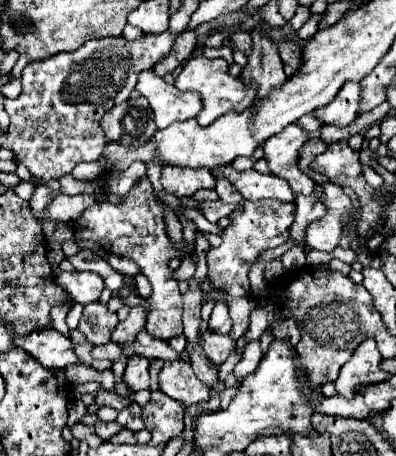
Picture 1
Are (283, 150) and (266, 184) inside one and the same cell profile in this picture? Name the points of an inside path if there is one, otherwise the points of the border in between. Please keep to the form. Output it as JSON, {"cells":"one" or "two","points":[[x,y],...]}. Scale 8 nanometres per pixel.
{"cells":"two","points":[[271,174],[276,175],[277,177],[279,177],[279,179],[283,179],[283,181],[286,181],[290,185],[291,191],[294,193],[295,196]]}

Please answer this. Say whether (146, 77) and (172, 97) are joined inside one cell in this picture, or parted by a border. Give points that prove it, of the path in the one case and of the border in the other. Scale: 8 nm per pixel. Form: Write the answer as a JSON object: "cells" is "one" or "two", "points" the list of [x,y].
{"cells":"one","points":[[159,89]]}

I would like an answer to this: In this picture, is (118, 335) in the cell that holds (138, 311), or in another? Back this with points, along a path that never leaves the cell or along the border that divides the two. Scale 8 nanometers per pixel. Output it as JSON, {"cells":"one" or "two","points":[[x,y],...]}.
{"cells":"one","points":[[134,327]]}

